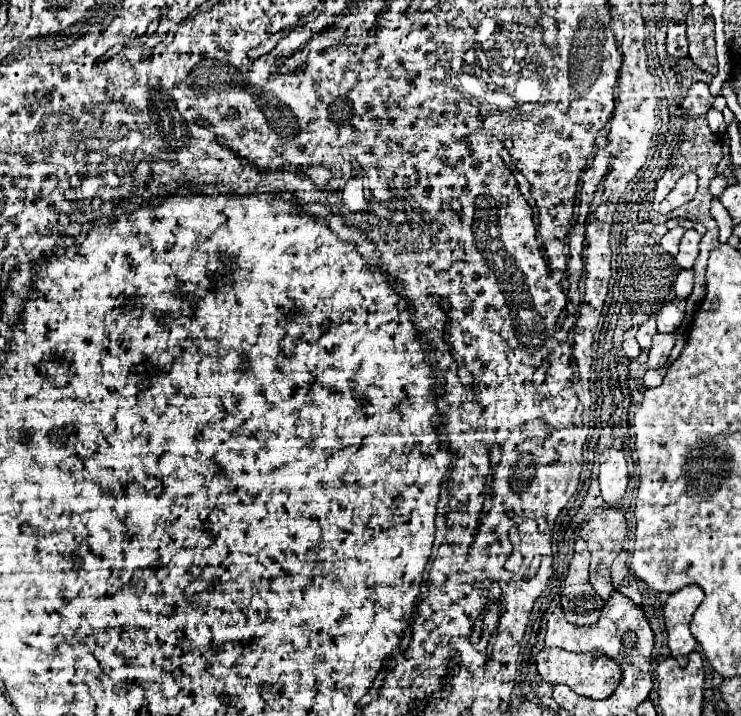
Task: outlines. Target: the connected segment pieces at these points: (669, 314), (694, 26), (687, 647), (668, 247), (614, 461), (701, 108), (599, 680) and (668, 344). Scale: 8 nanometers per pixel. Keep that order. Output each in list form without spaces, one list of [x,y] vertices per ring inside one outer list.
[[[676,298],[672,302],[666,302],[660,312],[656,314],[656,322],[658,322],[658,332],[674,332],[684,318],[684,304],[686,300]]]
[[[702,4],[688,12],[686,16],[688,26],[688,44],[690,44],[690,58],[692,62],[710,74],[718,72],[716,50],[714,50],[714,18],[712,10]]]
[[[686,586],[678,592],[670,594],[666,606],[664,606],[664,620],[666,620],[666,632],[668,632],[668,648],[672,650],[672,656],[678,660],[680,666],[686,666],[688,654],[696,648],[696,638],[692,636],[688,624],[692,620],[692,614],[704,600],[704,592],[700,586]]]
[[[676,226],[672,230],[668,230],[666,234],[662,234],[662,252],[666,254],[678,254],[678,244],[680,244],[680,238],[684,234],[684,228]]]
[[[602,450],[602,458],[598,458],[600,464],[600,490],[602,498],[608,504],[616,504],[628,486],[628,466],[626,458],[620,450]]]
[[[704,82],[694,83],[683,98],[684,108],[690,110],[690,114],[704,114],[713,106],[714,96],[710,93],[709,85]]]
[[[545,647],[538,656],[536,656],[537,670],[541,678],[553,685],[564,684],[570,686],[576,694],[580,696],[588,696],[594,700],[600,698],[608,698],[618,682],[620,682],[620,668],[614,660],[610,660],[604,654],[574,654],[574,652],[566,652],[566,650],[556,647]]]
[[[656,334],[652,338],[652,345],[648,354],[648,368],[657,369],[664,365],[668,359],[668,354],[674,346],[674,338],[672,334]]]

